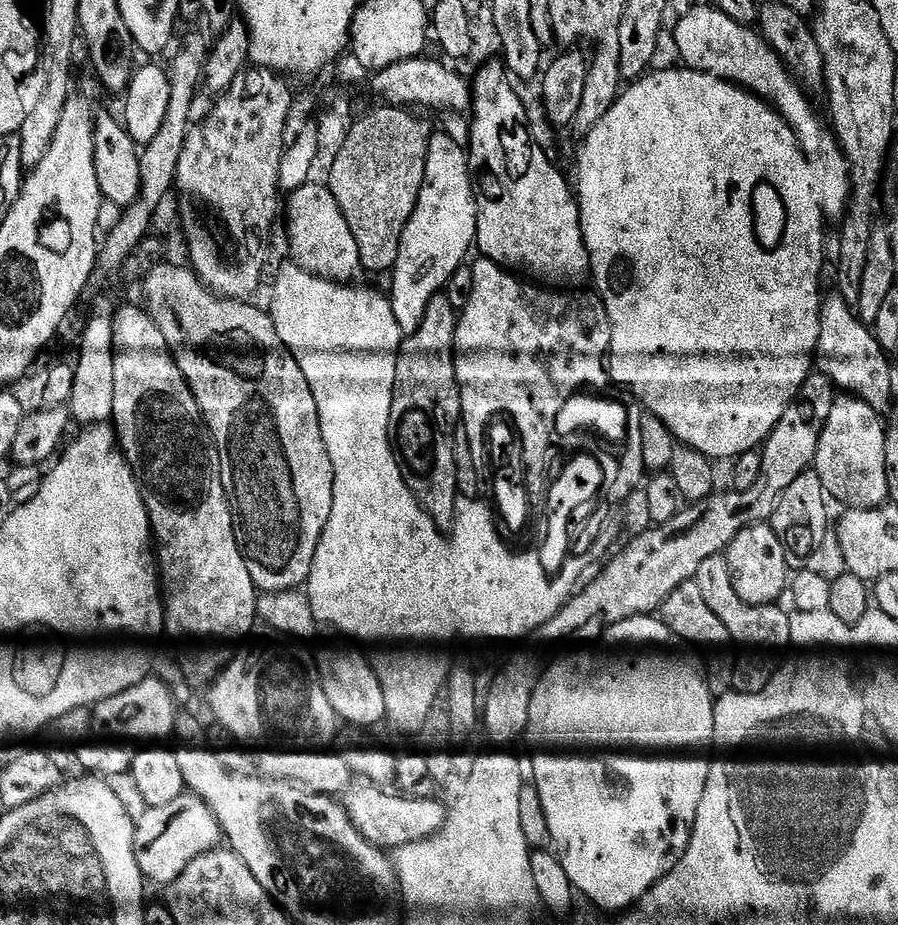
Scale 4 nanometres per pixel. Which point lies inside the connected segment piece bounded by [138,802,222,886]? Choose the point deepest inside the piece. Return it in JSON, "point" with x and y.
{"point":[195,831]}

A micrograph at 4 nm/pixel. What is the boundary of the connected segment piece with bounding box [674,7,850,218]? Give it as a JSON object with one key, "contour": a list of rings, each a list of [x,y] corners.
{"contour":[[[696,8],[693,12],[688,12],[680,21],[674,25],[674,33],[677,40],[680,60],[687,67],[697,72],[710,72],[714,76],[719,76],[721,80],[731,80],[732,83],[747,88],[749,92],[755,92],[761,100],[767,100],[788,125],[794,130],[797,140],[800,141],[801,148],[804,149],[805,156],[810,161],[811,171],[816,171],[814,175],[814,187],[820,202],[820,209],[824,211],[825,217],[843,217],[850,203],[850,177],[848,174],[848,162],[844,159],[844,153],[840,150],[840,145],[834,135],[833,129],[827,123],[820,121],[820,116],[816,113],[816,108],[811,104],[809,93],[800,87],[796,77],[789,72],[777,54],[768,45],[767,40],[755,27],[747,24],[734,22],[726,13],[712,8]]]}

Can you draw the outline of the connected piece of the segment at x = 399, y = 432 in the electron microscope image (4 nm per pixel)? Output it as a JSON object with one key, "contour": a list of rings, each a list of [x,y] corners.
{"contour":[[[437,298],[430,302],[422,320],[422,326],[414,335],[407,337],[400,345],[400,355],[396,357],[396,389],[390,410],[388,437],[392,439],[392,450],[396,461],[400,463],[402,478],[406,486],[418,498],[418,502],[428,512],[436,527],[441,530],[451,529],[456,522],[458,511],[458,489],[456,486],[456,434],[461,423],[460,383],[456,380],[456,322],[457,309],[447,299]]]}

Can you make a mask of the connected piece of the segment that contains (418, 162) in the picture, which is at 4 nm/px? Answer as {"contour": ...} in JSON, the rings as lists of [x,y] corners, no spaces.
{"contour":[[[376,106],[373,112],[357,119],[349,132],[345,146],[335,159],[334,170],[331,171],[328,188],[334,194],[342,214],[346,218],[346,226],[350,226],[350,234],[354,234],[354,242],[358,242],[360,263],[372,272],[391,273],[398,262],[398,250],[402,242],[402,234],[406,230],[406,222],[414,214],[414,206],[418,202],[418,194],[422,190],[422,182],[426,174],[426,158],[428,147],[434,135],[434,129],[424,120],[411,116],[411,111],[400,106]]]}

